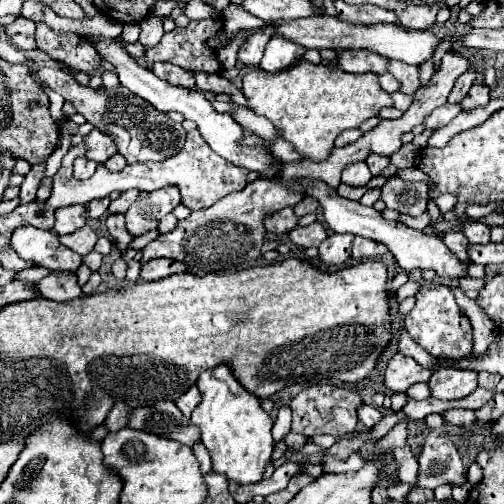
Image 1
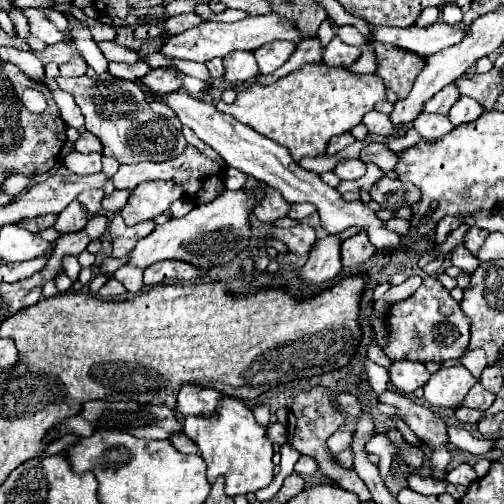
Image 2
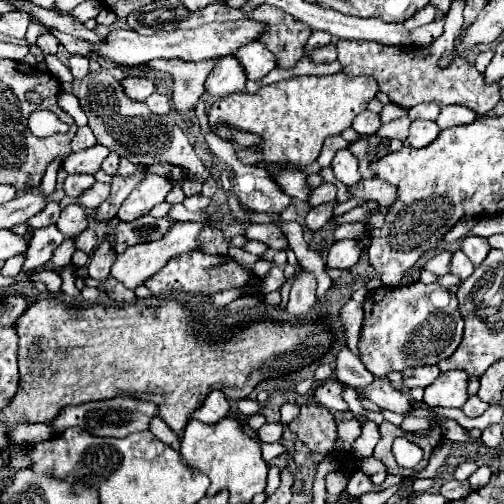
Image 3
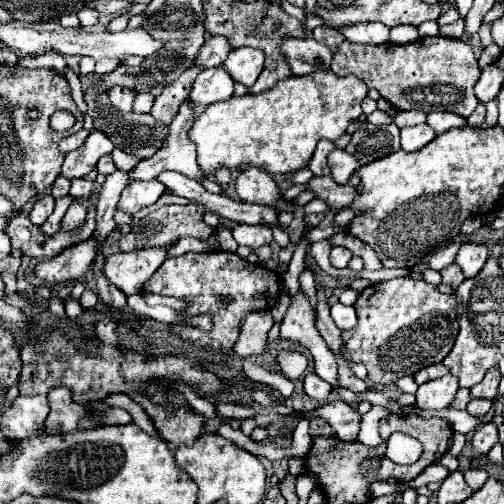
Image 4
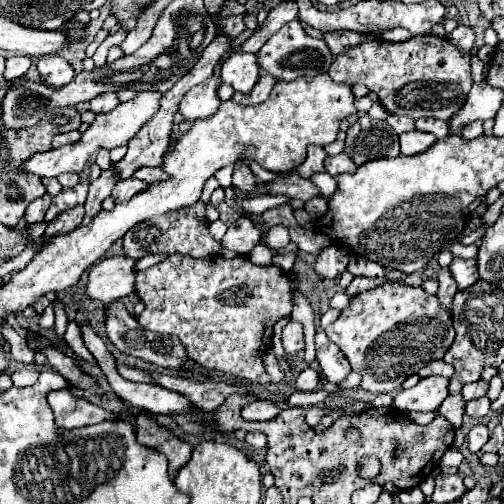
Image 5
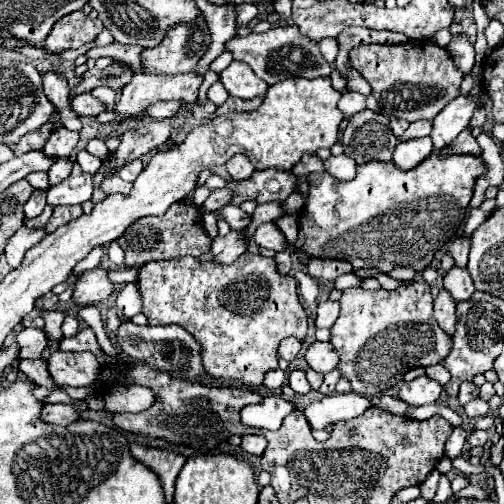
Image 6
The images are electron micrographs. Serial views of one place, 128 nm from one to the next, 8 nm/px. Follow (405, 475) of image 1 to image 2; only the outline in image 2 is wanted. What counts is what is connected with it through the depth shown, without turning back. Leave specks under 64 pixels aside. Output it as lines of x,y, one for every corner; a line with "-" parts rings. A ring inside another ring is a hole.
408,472
406,482
408,482
408,488
410,488
410,490
420,492
420,494
440,494
440,492
448,492
448,494
452,494
456,500
460,500
460,498
466,494
466,486
454,486
454,484
450,484
450,482
436,482
436,480
430,480
430,478
426,478
426,476
420,476
418,472

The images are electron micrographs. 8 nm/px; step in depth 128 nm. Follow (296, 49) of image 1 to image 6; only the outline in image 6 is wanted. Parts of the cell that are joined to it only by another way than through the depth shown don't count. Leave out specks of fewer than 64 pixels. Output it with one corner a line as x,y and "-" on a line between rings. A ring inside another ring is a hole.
234,60
226,70
220,72
220,82
230,92
230,96
246,98
246,100
264,96
268,90
268,84
264,84
264,80
260,80
252,72
252,68
248,68
248,64
238,60

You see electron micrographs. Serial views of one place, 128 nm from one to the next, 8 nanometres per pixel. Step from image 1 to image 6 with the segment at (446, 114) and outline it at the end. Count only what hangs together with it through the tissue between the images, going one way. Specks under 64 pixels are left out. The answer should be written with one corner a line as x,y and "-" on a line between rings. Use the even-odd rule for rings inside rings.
428,136
414,138
414,140
402,140
402,142
398,142
398,146
394,150
394,162
396,162
396,166
410,170
410,168
418,166
430,152
432,152
432,140

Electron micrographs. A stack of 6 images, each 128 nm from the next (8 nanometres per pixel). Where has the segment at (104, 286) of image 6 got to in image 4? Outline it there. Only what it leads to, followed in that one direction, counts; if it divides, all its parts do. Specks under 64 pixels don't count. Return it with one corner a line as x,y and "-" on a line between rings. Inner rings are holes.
170,246
162,248
142,248
132,252
118,252
106,258
104,274
112,284
116,284
124,294
140,294
148,278
162,266
168,258

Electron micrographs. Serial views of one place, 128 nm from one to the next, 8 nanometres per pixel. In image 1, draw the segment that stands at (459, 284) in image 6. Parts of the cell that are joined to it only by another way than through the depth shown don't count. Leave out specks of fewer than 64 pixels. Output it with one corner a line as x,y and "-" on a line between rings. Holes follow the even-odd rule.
468,222
464,224
464,234
468,236
470,244
488,244
490,242
490,228
478,222

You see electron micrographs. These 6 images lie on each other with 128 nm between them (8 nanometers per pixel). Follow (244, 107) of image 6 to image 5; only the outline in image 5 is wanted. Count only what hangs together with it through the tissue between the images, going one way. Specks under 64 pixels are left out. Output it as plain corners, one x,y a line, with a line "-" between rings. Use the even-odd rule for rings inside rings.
260,70
260,78
258,78
256,86
252,88
252,92
246,94
246,98
244,98
244,94
236,92
236,94
234,94
234,100
238,100
238,102
246,102
246,104
250,104
250,106
260,104
260,102
264,102
264,100
268,98
268,94
272,92
274,84
276,84
276,78
274,78
272,74
268,74
266,70

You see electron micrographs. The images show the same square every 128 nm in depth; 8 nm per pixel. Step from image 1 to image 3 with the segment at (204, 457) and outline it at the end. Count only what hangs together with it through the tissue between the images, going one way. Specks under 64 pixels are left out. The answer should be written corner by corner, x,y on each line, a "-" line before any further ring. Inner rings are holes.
160,418
152,420
152,428
150,428
150,430
152,430
152,434
154,434
158,440
162,440
164,444
172,446
174,450
180,448
180,438
178,438
178,434
172,432
172,430
168,428
168,424
164,424

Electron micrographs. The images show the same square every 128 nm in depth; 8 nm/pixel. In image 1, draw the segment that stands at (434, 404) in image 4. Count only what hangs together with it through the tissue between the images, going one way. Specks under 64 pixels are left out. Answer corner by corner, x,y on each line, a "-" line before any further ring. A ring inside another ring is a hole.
440,368
428,380
432,396
440,400
460,400
472,394
478,386
476,374
472,370
456,370
456,368

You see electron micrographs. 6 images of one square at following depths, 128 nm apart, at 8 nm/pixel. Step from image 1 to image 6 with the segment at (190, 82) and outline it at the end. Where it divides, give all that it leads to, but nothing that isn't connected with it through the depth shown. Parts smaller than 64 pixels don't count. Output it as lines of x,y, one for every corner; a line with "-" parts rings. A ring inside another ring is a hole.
86,94
86,96
76,96
72,100
72,110
78,116
98,116
100,112
106,110
106,104
100,102
98,98
94,98
92,94

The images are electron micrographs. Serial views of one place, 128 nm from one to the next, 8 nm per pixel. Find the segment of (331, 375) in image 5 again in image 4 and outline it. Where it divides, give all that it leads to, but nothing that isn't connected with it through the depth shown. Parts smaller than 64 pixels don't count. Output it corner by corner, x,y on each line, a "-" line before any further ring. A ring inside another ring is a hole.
304,270
304,272
300,272
298,282
300,282
300,288
308,292
308,296
310,296
310,300
312,300
312,306
316,306
316,296
314,296
314,292
316,292
316,288
314,288
314,274
312,274
310,270
-
338,360
338,382
352,392
370,392
372,390
372,386
366,380
360,380
360,378
352,376
352,372
348,372
348,364
344,364
344,360

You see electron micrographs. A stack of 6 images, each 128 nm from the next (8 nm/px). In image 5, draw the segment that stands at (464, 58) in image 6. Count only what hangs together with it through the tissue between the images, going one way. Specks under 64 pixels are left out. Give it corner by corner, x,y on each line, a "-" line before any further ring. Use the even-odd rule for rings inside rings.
456,26
452,34
448,34
448,40
456,44
462,52
470,52
474,46
474,30
470,26

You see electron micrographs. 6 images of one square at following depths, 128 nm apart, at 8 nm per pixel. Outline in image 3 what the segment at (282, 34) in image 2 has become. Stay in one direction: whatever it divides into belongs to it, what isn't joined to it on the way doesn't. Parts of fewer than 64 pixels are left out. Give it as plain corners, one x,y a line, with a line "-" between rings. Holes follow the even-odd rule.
236,20
236,22
212,22
212,24
202,24
194,30
172,30
172,32
156,32
152,36
142,36
134,30
114,30
110,32
108,40
104,44
96,44
94,52
102,58
114,60
118,64
128,64
128,66
136,66
136,64
146,64
148,60
154,58
178,58
178,60
192,60
192,62
200,62
200,60
208,60
208,58
222,58
228,56
232,52
236,52
238,48
252,44
256,40
262,38
266,30
266,24
260,20

